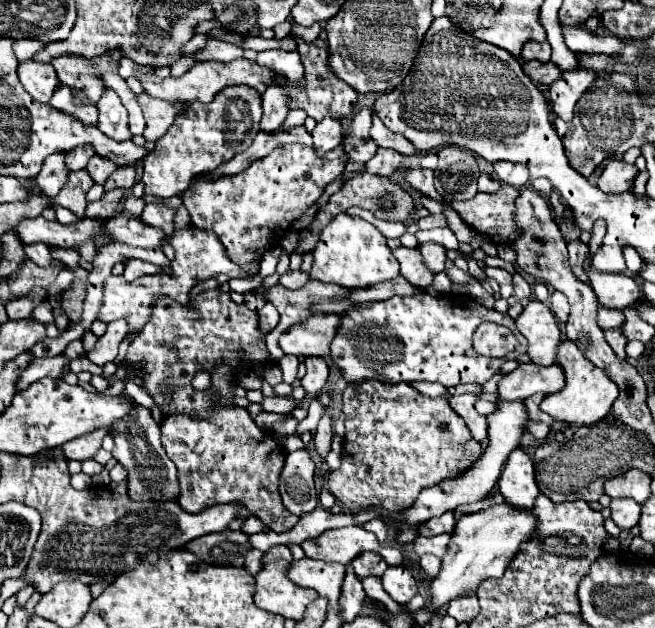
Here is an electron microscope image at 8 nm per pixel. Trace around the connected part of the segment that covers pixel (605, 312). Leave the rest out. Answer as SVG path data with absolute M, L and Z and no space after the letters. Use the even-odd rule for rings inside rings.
M600 307L598 309L598 325L602 325L602 329L622 327L624 321L626 321L626 317L618 309L606 309L606 307Z

